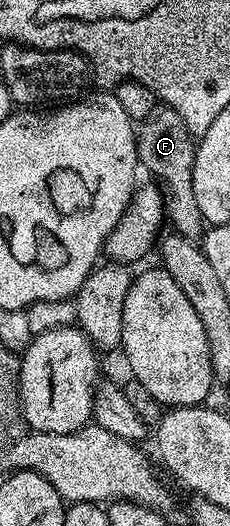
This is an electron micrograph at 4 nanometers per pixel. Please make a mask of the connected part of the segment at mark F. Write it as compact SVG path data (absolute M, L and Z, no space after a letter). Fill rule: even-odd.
M166 108L156 109L155 113L148 118L142 119L141 125L137 130L135 146L139 150L139 161L142 169L148 170L152 174L154 181L158 183L163 191L163 206L166 217L171 222L176 233L189 239L191 242L199 242L202 239L205 223L201 216L201 208L197 208L197 200L193 193L193 160L195 159L196 139L185 128L181 116L177 116L175 110Z

